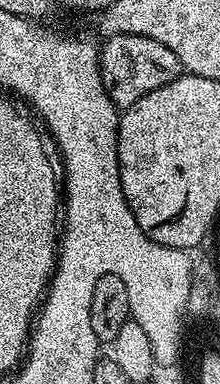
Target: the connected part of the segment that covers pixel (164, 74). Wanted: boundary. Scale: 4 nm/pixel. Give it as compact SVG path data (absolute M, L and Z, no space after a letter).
M112 34L101 43L98 63L104 80L104 88L115 106L125 108L136 104L140 96L148 96L148 92L156 92L156 88L164 88L172 80L183 73L180 60L172 48L164 48L156 40L148 36L135 34Z

